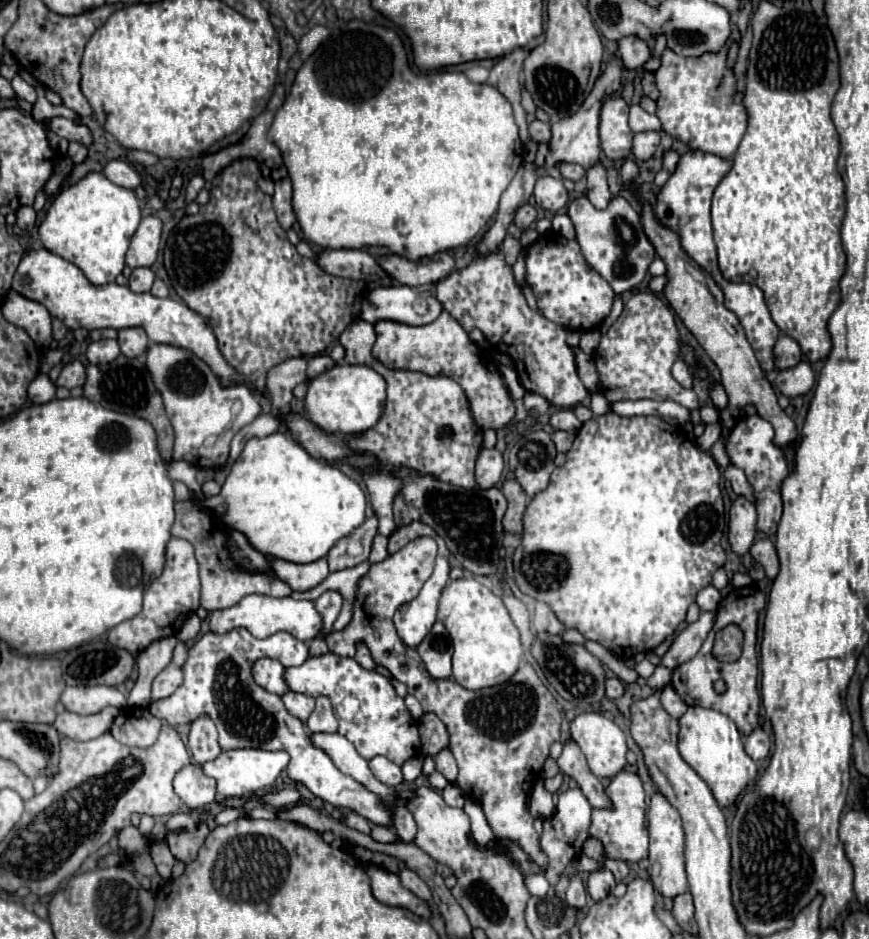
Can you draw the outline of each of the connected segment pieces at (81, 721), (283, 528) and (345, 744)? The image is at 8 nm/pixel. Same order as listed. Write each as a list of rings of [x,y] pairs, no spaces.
[[[106,707],[100,713],[88,715],[88,717],[64,711],[56,717],[52,725],[62,737],[68,737],[74,741],[90,741],[94,737],[100,737],[102,733],[108,733],[116,715],[118,715],[116,707]]]
[[[278,431],[262,439],[250,439],[244,445],[238,461],[229,469],[220,495],[214,499],[214,509],[222,513],[224,523],[232,523],[232,527],[244,533],[264,555],[292,563],[312,563],[326,557],[338,539],[350,535],[352,529],[362,525],[366,497],[356,481],[346,477],[340,469],[310,457],[300,443]]]
[[[310,733],[310,741],[314,747],[322,749],[332,763],[346,775],[354,777],[356,781],[364,783],[370,791],[378,793],[382,799],[394,797],[394,789],[382,785],[370,771],[368,761],[358,755],[356,747],[338,733]]]

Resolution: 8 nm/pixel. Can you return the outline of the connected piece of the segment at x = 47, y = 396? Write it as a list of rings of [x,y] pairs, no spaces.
[[[38,375],[32,383],[30,383],[30,389],[28,389],[28,399],[32,403],[48,403],[54,399],[54,393],[56,393],[56,387],[54,383],[48,379],[48,375]]]

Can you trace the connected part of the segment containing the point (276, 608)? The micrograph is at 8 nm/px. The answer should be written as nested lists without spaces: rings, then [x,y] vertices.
[[[246,595],[238,605],[230,609],[212,611],[210,615],[210,627],[214,633],[228,633],[236,627],[246,627],[254,637],[264,639],[278,631],[286,631],[294,635],[300,641],[312,641],[322,633],[322,617],[318,617],[318,611],[314,603],[310,601],[296,601],[292,597],[268,597],[268,595]]]

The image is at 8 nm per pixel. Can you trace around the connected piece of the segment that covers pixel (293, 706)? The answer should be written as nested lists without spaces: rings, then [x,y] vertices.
[[[286,691],[286,693],[282,695],[282,701],[284,701],[286,709],[288,709],[294,717],[298,717],[300,721],[304,721],[304,723],[308,721],[308,717],[310,717],[310,713],[312,713],[312,709],[314,709],[314,697],[310,697],[310,695]]]

